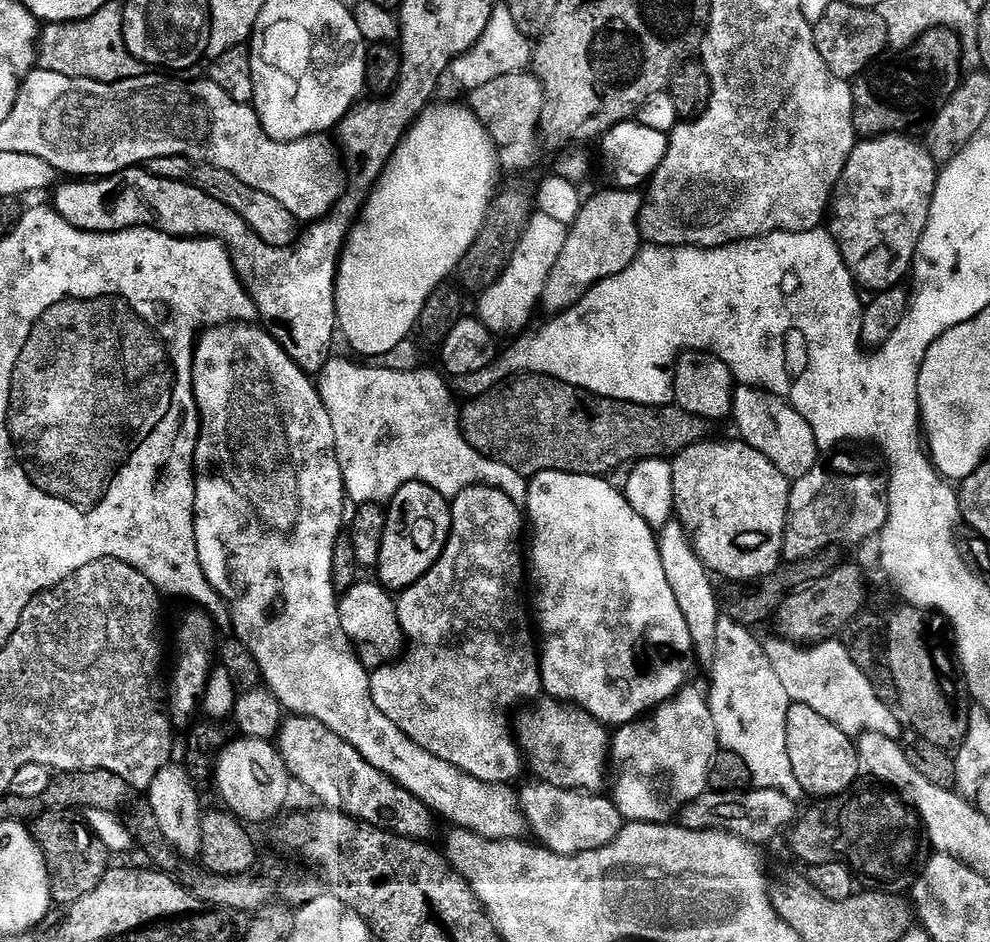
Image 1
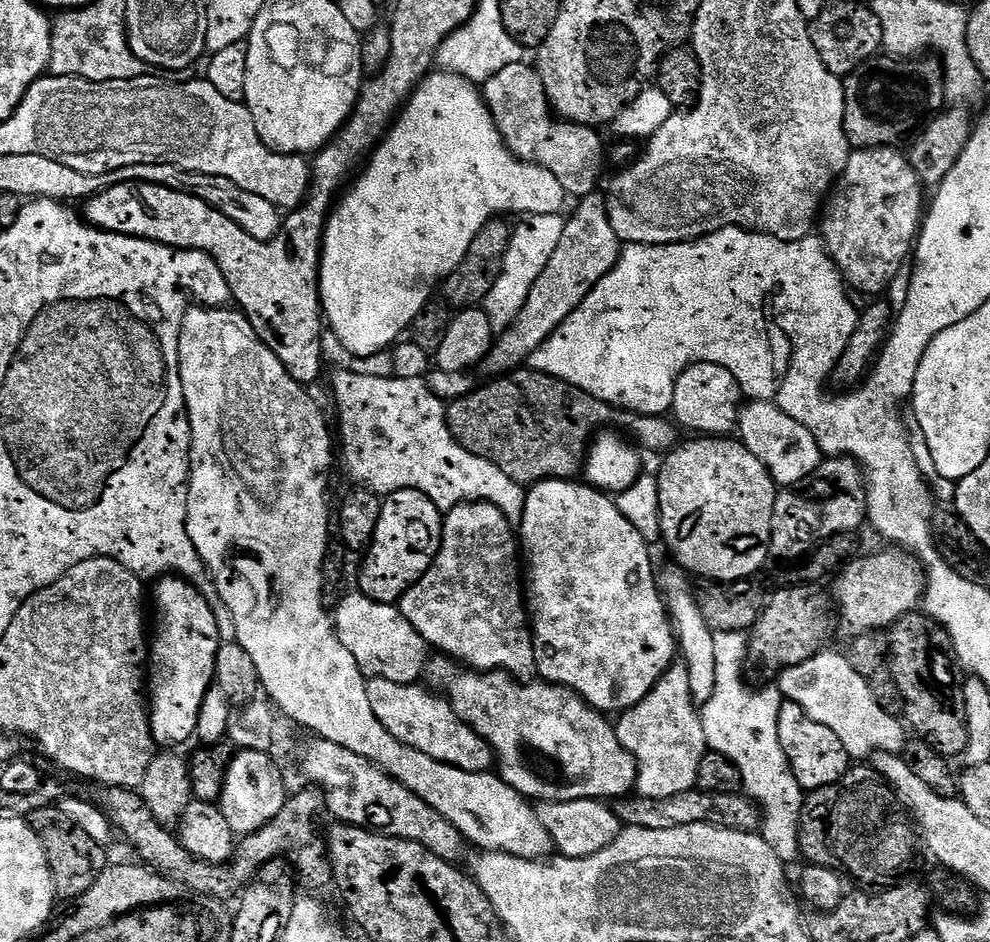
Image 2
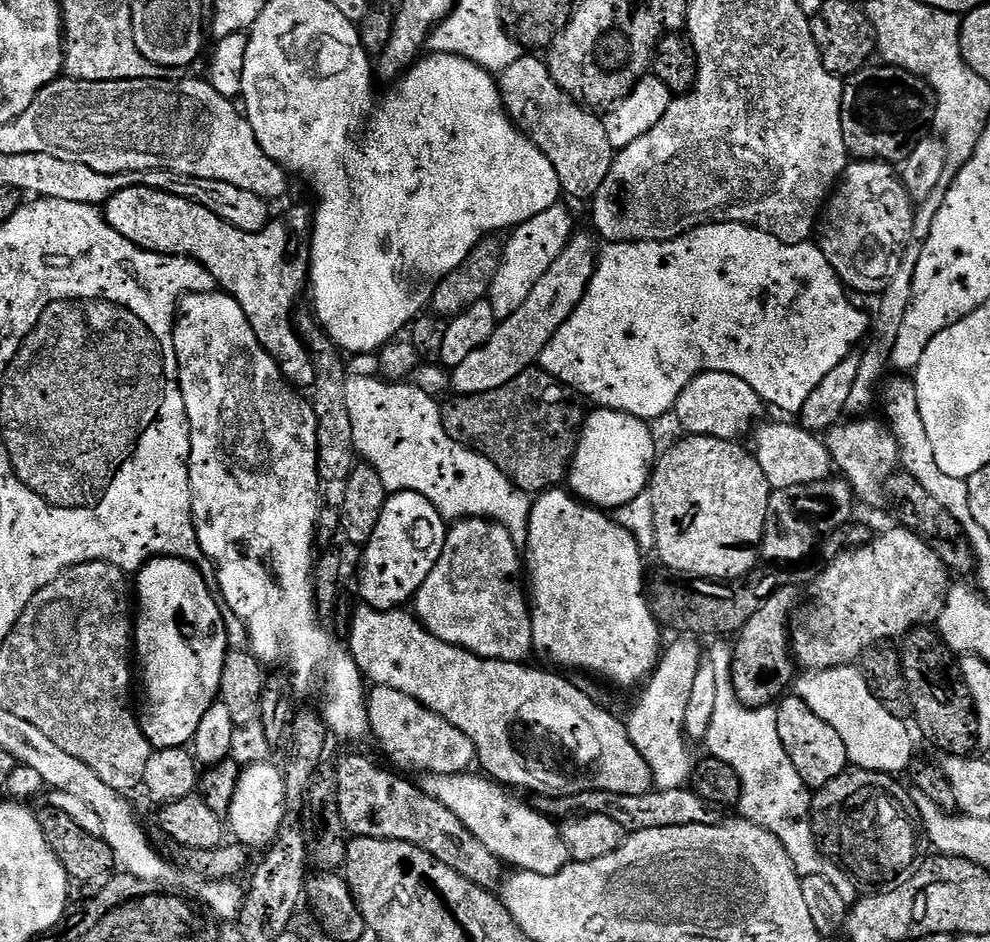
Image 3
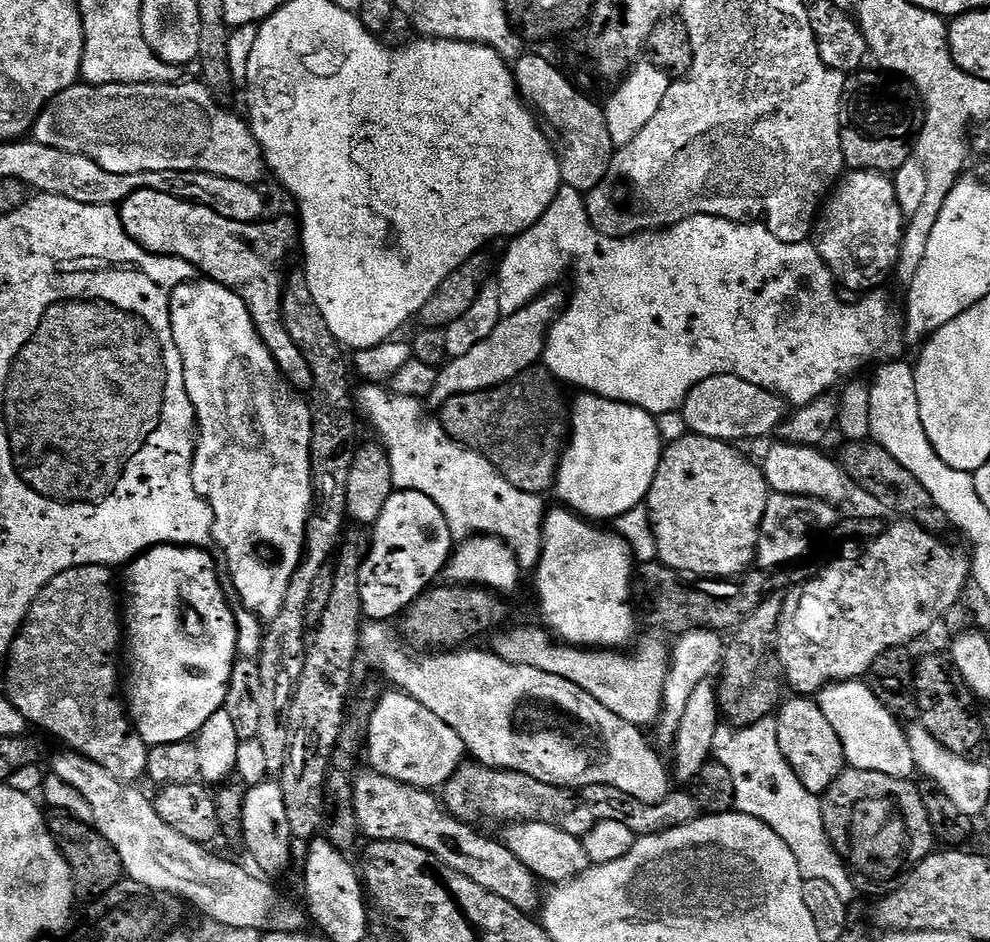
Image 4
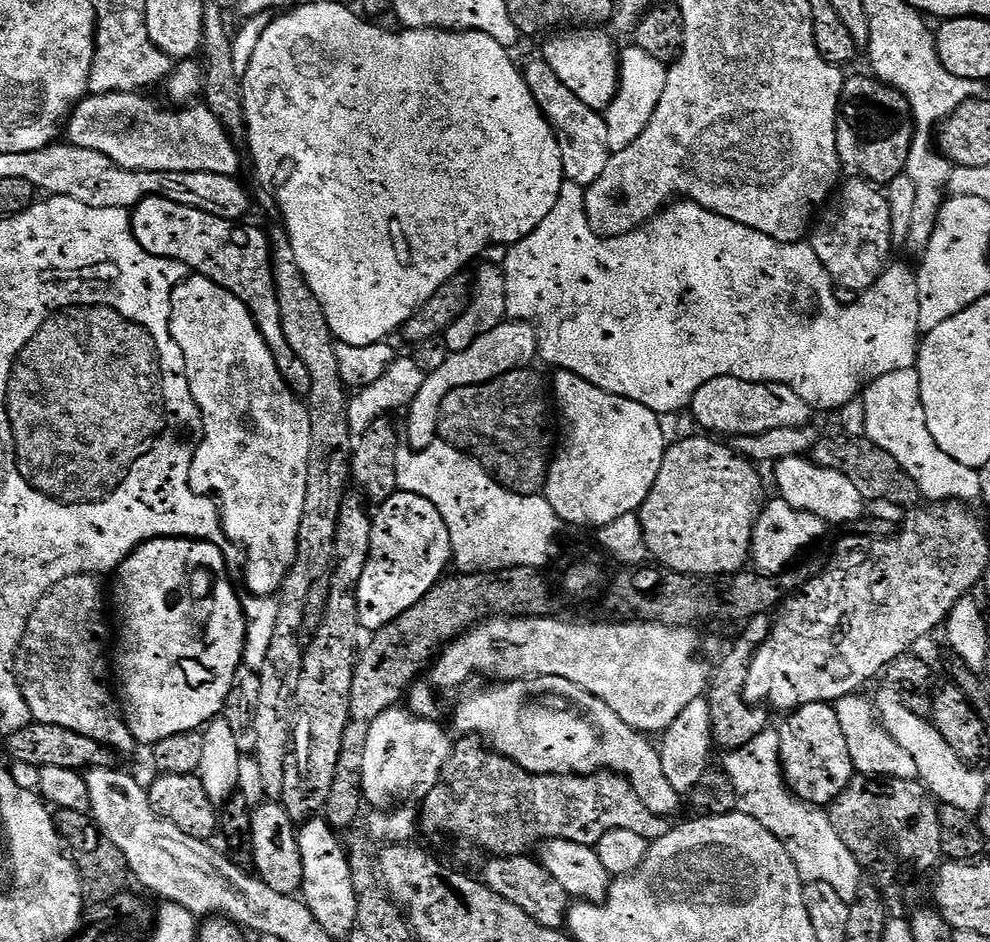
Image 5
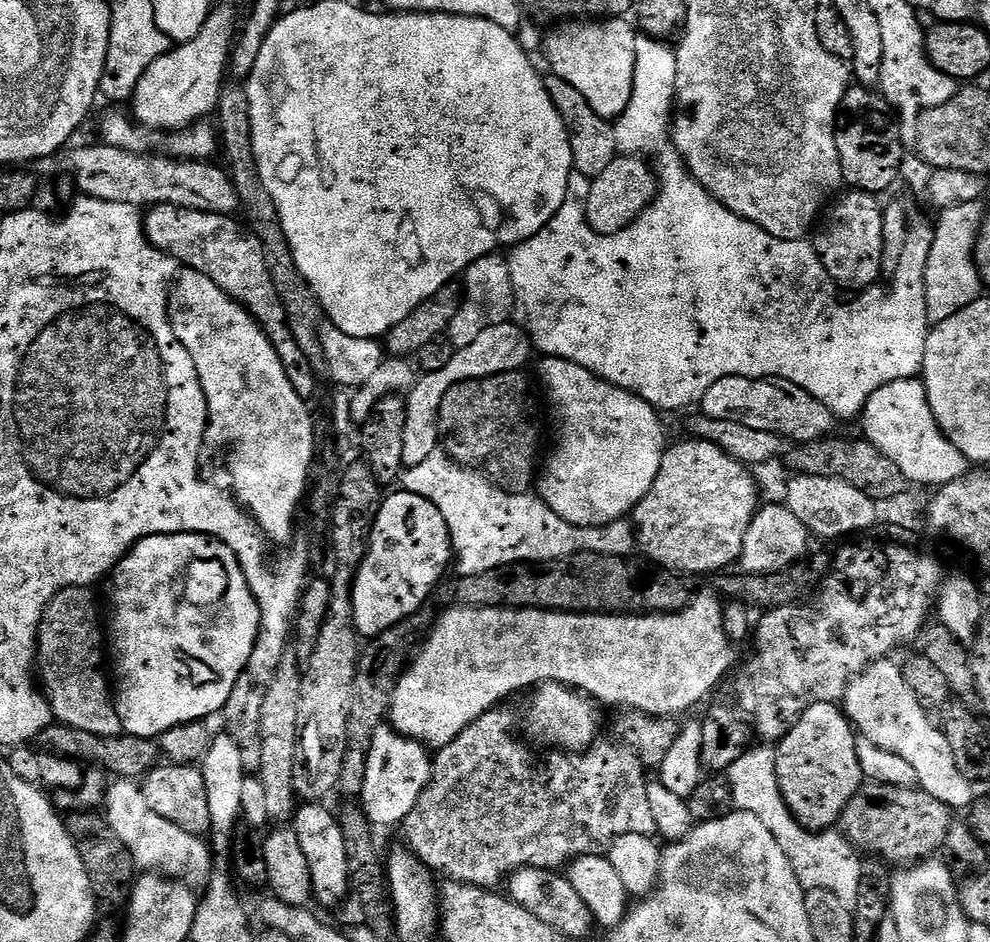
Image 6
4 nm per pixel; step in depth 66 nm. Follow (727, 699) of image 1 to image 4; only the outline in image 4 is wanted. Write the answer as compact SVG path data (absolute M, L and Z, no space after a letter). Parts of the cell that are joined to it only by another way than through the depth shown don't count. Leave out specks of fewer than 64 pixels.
M767 716L745 728L721 723L714 734L712 756L719 764L726 766L734 778L735 811L750 818L758 818L758 822L770 826L770 830L774 830L774 834L778 834L778 838L790 846L794 858L798 858L798 870L805 880L826 882L829 886L834 886L838 898L845 902L855 901L857 896L856 884L852 881L853 873L837 854L831 838L826 834L821 797L806 790L798 774L794 774L786 762L782 746L778 746L775 719Z

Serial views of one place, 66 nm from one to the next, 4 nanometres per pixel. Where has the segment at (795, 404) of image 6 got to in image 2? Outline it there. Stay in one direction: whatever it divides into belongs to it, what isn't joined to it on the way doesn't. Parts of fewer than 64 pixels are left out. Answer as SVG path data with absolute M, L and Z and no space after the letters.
M710 362L691 364L678 378L678 382L672 385L671 415L681 429L689 428L692 434L724 438L735 433L740 423L741 407L740 383L736 381L734 374Z

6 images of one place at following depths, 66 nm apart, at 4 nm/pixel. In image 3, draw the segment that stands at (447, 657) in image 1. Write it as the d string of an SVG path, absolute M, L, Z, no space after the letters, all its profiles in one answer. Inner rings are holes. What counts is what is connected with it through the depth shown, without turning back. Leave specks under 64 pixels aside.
M469 518L466 520L458 520L455 521L449 527L448 530L448 537L446 538L446 542L444 543L444 549L442 550L442 554L438 558L438 562L434 566L434 570L430 570L430 574L426 578L426 582L422 582L422 586L417 590L415 597L414 597L414 605L416 604L416 608L414 607L414 615L417 620L420 621L421 624L423 624L424 629L427 630L430 634L434 634L434 638L438 638L442 642L446 642L447 644L453 644L455 648L466 648L469 652L474 653L475 656L481 656L484 660L509 660L510 662L514 662L515 664L519 664L521 662L527 661L529 658L528 655L531 657L533 655L534 649L532 647L532 614L530 611L530 600L529 597L526 595L525 589L522 587L520 589L520 584L516 579L521 579L522 576L522 552L520 549L520 552L518 549L518 541L515 540L515 538L512 537L510 534L510 530L506 530L506 526L502 526L501 524L496 523L495 520L485 520L483 518ZM373 687L367 697L371 735L376 735L381 750L397 764L397 769L413 768L416 774L458 774L477 763L474 742L458 726L450 726L446 718L434 714L414 698L398 690L378 687Z

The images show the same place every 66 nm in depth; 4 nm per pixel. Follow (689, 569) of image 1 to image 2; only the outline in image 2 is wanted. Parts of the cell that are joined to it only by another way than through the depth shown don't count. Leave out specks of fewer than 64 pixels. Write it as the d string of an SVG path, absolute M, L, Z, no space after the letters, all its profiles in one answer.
M671 565L672 568L663 572L658 578L661 593L668 605L670 617L673 619L673 627L677 634L678 648L683 660L687 665L687 673L690 675L691 697L697 707L701 708L713 697L717 663L715 661L714 638L712 628L702 617L699 601L694 590L690 588L691 579L679 565Z

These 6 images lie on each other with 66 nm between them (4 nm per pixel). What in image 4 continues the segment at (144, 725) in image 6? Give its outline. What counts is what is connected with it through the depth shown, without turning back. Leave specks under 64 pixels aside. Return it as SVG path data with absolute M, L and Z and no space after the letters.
M160 544L123 569L122 644L126 652L128 648L128 672L126 668L122 692L132 727L149 746L192 740L206 726L206 718L224 708L230 674L238 659L238 630L236 612L228 605L229 593L220 585L210 552L203 547Z

